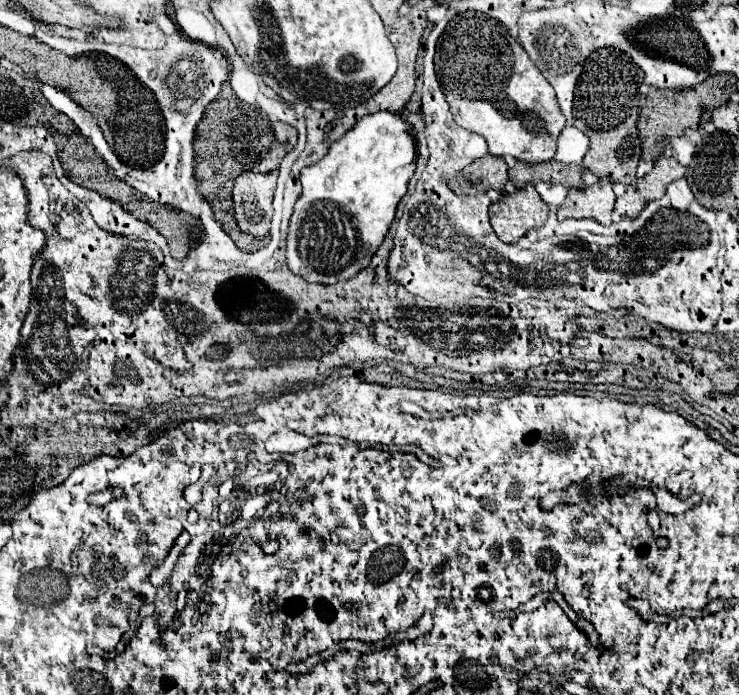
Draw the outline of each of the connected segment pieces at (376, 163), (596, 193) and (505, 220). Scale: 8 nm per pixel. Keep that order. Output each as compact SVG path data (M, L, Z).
M378 111L362 117L354 129L330 147L326 157L300 171L302 193L294 205L286 249L286 263L294 275L300 275L310 283L334 285L342 279L352 279L360 269L368 267L372 255L386 237L396 205L406 195L406 185L416 169L412 135L414 129L398 113Z
M608 179L598 181L582 191L570 189L564 205L558 209L558 219L596 219L602 225L612 223L614 193Z
M534 185L518 189L512 195L504 193L498 203L490 205L492 229L504 243L516 243L530 229L542 227L546 217L548 207Z

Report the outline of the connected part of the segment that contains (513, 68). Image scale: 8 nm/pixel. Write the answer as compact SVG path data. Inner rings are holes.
M456 15L436 43L434 63L454 121L482 135L490 155L512 155L532 165L554 159L556 139L566 125L556 93L500 21L490 15ZM496 23L498 27L492 27Z

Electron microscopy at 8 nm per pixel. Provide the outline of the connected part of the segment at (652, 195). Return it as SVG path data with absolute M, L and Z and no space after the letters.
M658 157L652 171L642 177L636 185L640 197L644 203L650 203L654 199L660 199L664 193L666 193L666 185L676 181L676 179L682 179L686 175L686 169L672 157Z

